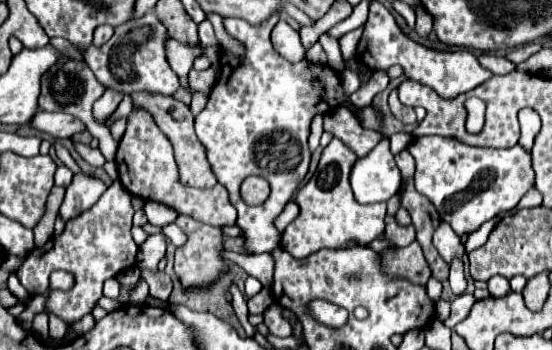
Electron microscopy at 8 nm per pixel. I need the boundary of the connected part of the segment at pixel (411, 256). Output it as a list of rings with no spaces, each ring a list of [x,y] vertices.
[[[411,243],[409,247],[397,247],[389,249],[381,255],[383,267],[387,267],[387,273],[391,277],[405,277],[413,283],[427,283],[431,277],[431,269],[423,257],[423,251],[419,243]]]

